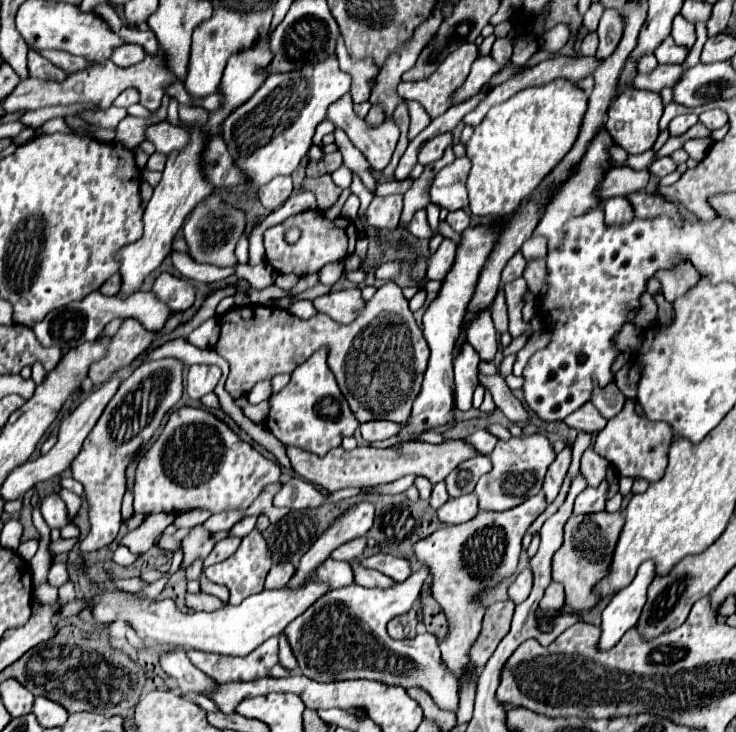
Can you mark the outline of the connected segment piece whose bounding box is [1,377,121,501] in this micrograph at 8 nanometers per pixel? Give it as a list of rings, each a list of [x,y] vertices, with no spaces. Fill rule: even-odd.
[[[111,377],[107,383],[95,387],[93,393],[61,423],[61,427],[59,427],[59,439],[57,439],[55,447],[53,447],[49,453],[43,455],[43,457],[39,457],[37,461],[27,461],[27,463],[23,463],[21,467],[17,467],[17,469],[13,469],[13,471],[9,473],[9,477],[7,477],[5,483],[1,485],[1,499],[5,499],[5,501],[21,499],[35,483],[45,481],[45,479],[53,479],[55,475],[63,473],[63,471],[69,467],[69,463],[77,457],[77,453],[81,451],[81,445],[83,445],[85,437],[89,435],[89,431],[91,431],[93,425],[97,423],[99,415],[103,413],[103,409],[107,407],[107,403],[111,401],[111,397],[113,397],[115,391],[119,389],[119,385],[121,385],[121,379]]]

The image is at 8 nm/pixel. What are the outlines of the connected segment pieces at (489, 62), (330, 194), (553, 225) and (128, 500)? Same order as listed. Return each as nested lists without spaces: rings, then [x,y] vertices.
[[[491,55],[475,59],[475,63],[473,63],[473,67],[471,67],[471,73],[469,73],[467,81],[465,81],[463,87],[455,93],[453,101],[459,103],[459,101],[465,101],[467,97],[475,95],[475,93],[499,71],[499,69],[501,69],[501,67],[491,59]]]
[[[323,175],[319,179],[305,177],[305,189],[315,191],[319,211],[325,211],[327,207],[333,207],[335,199],[339,199],[339,195],[341,195],[341,189],[331,181],[331,175]]]
[[[601,129],[599,135],[591,141],[591,145],[589,145],[585,157],[581,159],[577,173],[575,173],[567,183],[561,185],[561,189],[553,195],[551,203],[547,205],[545,215],[543,215],[543,219],[539,221],[539,225],[535,227],[533,235],[543,235],[543,237],[547,239],[549,247],[557,247],[557,243],[559,243],[559,239],[561,239],[561,229],[563,229],[563,225],[565,225],[571,217],[579,217],[579,215],[583,215],[583,213],[587,213],[587,211],[599,207],[599,199],[597,199],[597,195],[595,195],[595,189],[597,189],[597,185],[599,185],[599,181],[601,181],[601,177],[603,177],[603,173],[607,171],[607,165],[609,165],[609,153],[607,153],[607,147],[609,147],[609,145],[613,145],[613,141],[611,141],[609,133],[607,133],[605,129]]]
[[[127,483],[127,489],[125,489],[125,497],[123,497],[121,514],[123,521],[129,519],[134,514],[133,509],[133,493],[131,492],[131,483]]]

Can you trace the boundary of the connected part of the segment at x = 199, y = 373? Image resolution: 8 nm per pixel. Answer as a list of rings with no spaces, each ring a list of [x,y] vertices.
[[[191,365],[187,375],[187,393],[191,399],[201,399],[211,393],[221,379],[221,369],[217,365]]]

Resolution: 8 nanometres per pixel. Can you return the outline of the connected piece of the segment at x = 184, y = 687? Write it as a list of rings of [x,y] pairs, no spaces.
[[[173,649],[169,653],[161,653],[159,655],[159,663],[161,669],[179,681],[179,687],[183,693],[203,693],[205,689],[213,689],[215,681],[211,677],[207,677],[203,671],[199,671],[185,655],[183,649]]]

